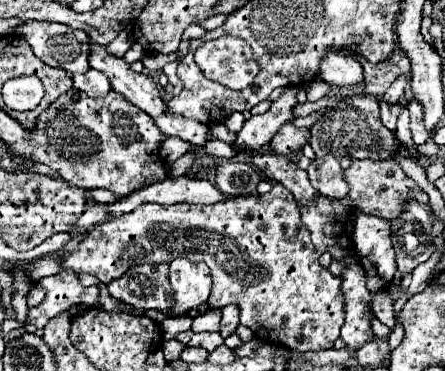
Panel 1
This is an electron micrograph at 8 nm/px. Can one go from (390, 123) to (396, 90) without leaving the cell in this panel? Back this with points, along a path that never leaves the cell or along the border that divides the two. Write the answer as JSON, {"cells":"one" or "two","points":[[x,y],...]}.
{"cells":"two","points":[[382,99],[383,101],[386,101],[386,104],[398,105]]}

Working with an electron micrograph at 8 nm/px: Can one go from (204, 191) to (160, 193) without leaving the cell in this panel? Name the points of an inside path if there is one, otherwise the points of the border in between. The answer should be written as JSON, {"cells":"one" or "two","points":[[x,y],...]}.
{"cells":"one","points":[[182,195]]}

